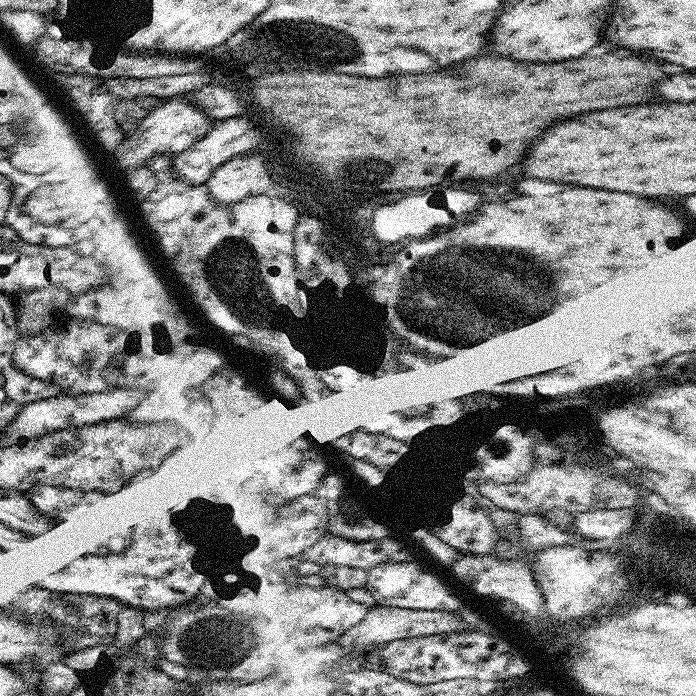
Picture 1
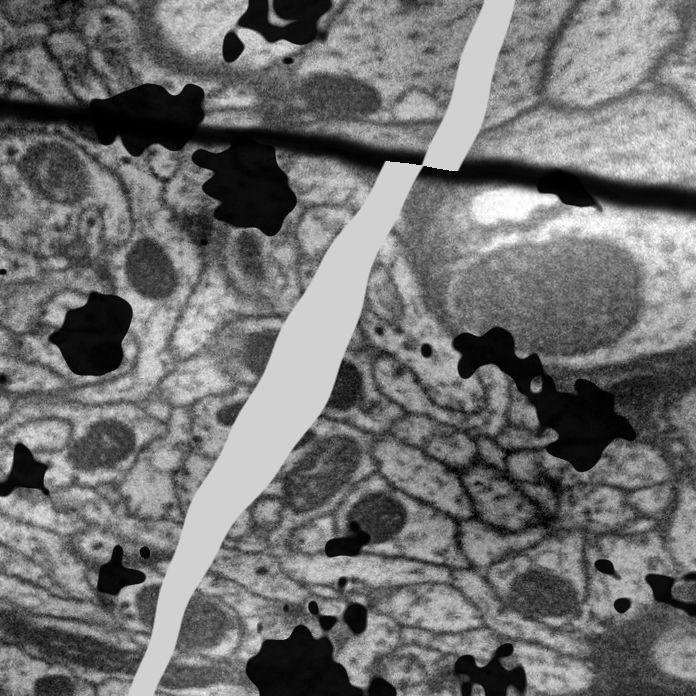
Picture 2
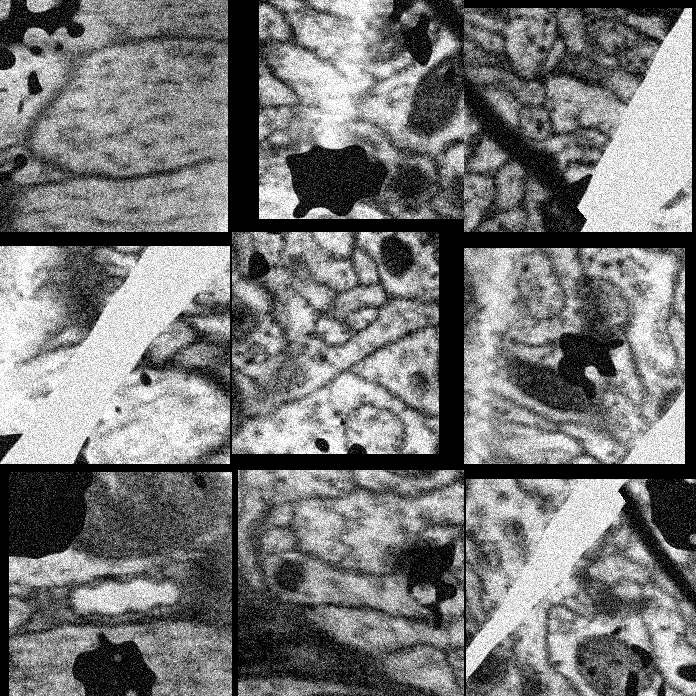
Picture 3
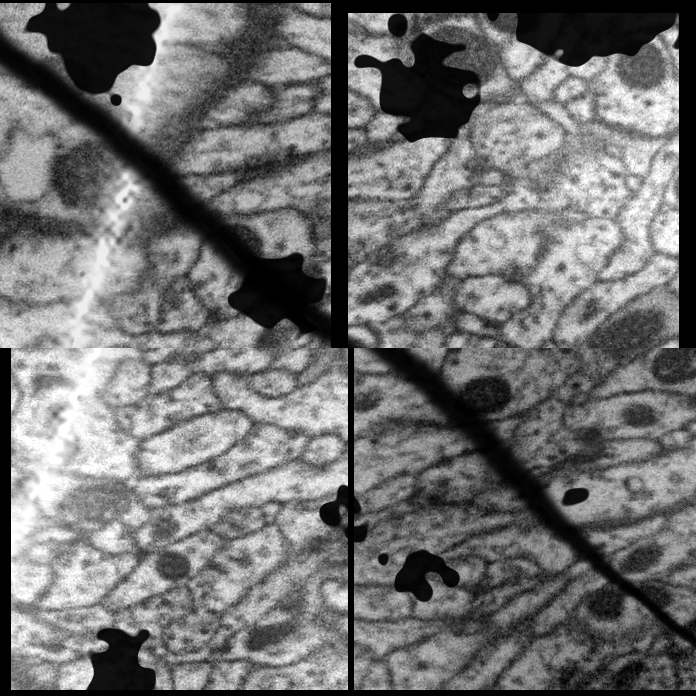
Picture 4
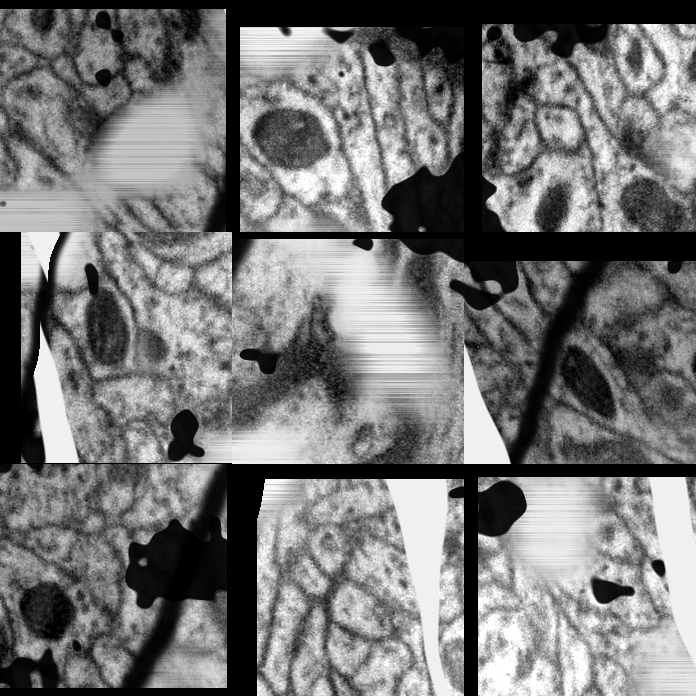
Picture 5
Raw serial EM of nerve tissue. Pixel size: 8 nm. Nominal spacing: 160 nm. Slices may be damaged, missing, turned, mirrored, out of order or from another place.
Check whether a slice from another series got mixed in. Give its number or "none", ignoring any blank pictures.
none

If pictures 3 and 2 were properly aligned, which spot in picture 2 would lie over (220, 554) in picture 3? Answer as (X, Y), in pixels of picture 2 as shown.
(462, 253)

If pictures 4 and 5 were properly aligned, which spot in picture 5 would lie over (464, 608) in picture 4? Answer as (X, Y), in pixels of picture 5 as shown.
(104, 125)

